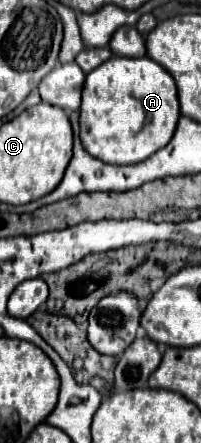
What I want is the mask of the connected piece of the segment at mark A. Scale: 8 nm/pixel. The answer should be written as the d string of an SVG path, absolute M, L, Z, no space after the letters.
M115 57L85 77L83 101L79 109L79 137L83 149L113 165L145 161L163 149L179 121L179 99L173 77L149 57Z

